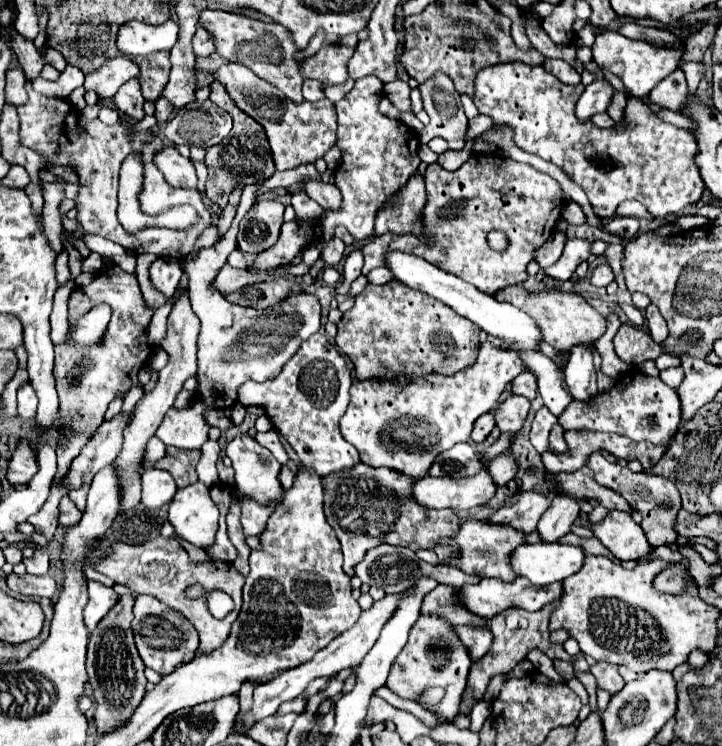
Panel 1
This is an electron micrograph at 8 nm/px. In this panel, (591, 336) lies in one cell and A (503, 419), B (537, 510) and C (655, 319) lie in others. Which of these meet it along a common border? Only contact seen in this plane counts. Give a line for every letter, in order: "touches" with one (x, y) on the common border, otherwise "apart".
A: apart
B: apart
C: apart

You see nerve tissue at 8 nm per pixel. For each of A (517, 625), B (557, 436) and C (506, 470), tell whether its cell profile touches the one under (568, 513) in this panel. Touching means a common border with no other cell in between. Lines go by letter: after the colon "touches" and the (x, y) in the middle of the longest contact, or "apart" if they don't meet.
A: apart
B: apart
C: apart

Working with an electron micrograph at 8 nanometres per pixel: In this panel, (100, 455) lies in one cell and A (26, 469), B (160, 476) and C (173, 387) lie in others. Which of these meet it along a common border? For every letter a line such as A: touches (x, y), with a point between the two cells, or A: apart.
A: apart
B: apart
C: touches (122, 441)

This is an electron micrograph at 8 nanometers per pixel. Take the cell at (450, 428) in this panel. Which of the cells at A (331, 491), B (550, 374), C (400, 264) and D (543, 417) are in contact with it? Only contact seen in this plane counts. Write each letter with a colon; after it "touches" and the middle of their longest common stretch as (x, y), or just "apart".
A: touches (390, 468)
B: touches (522, 360)
C: touches (500, 343)
D: apart

